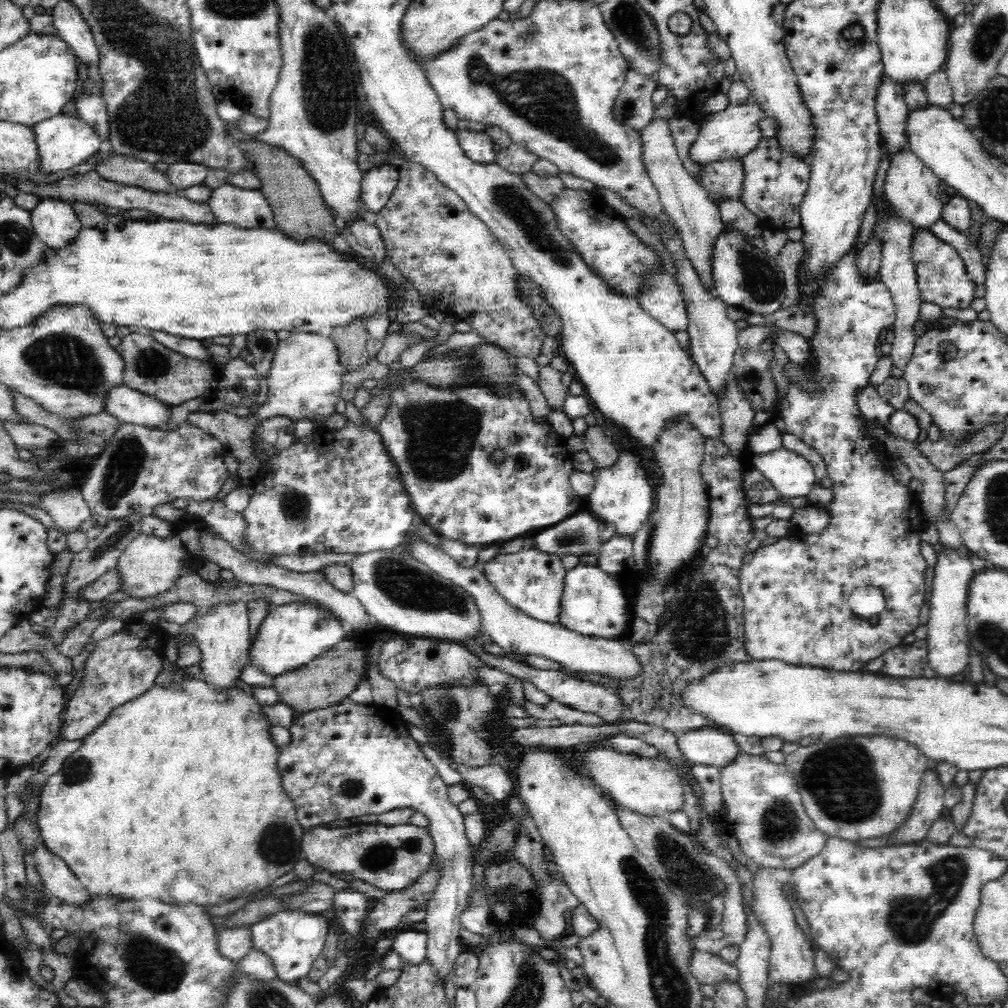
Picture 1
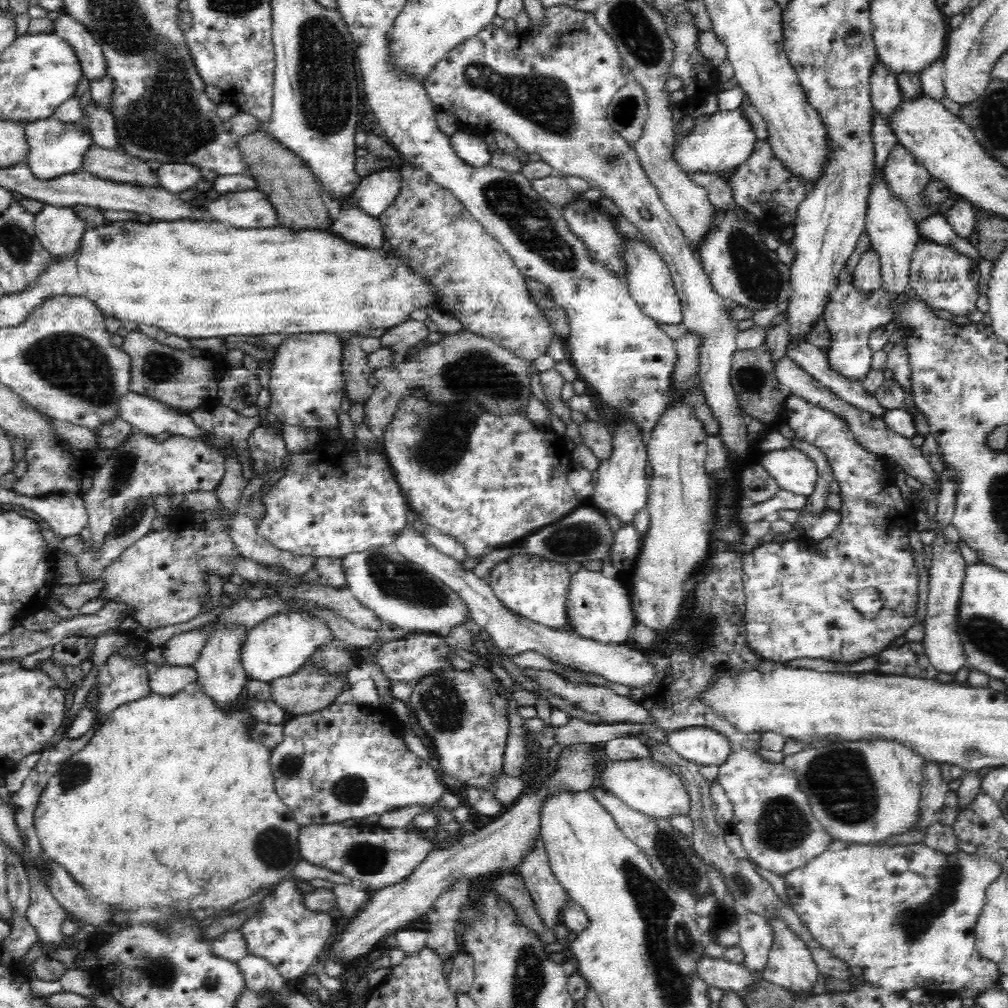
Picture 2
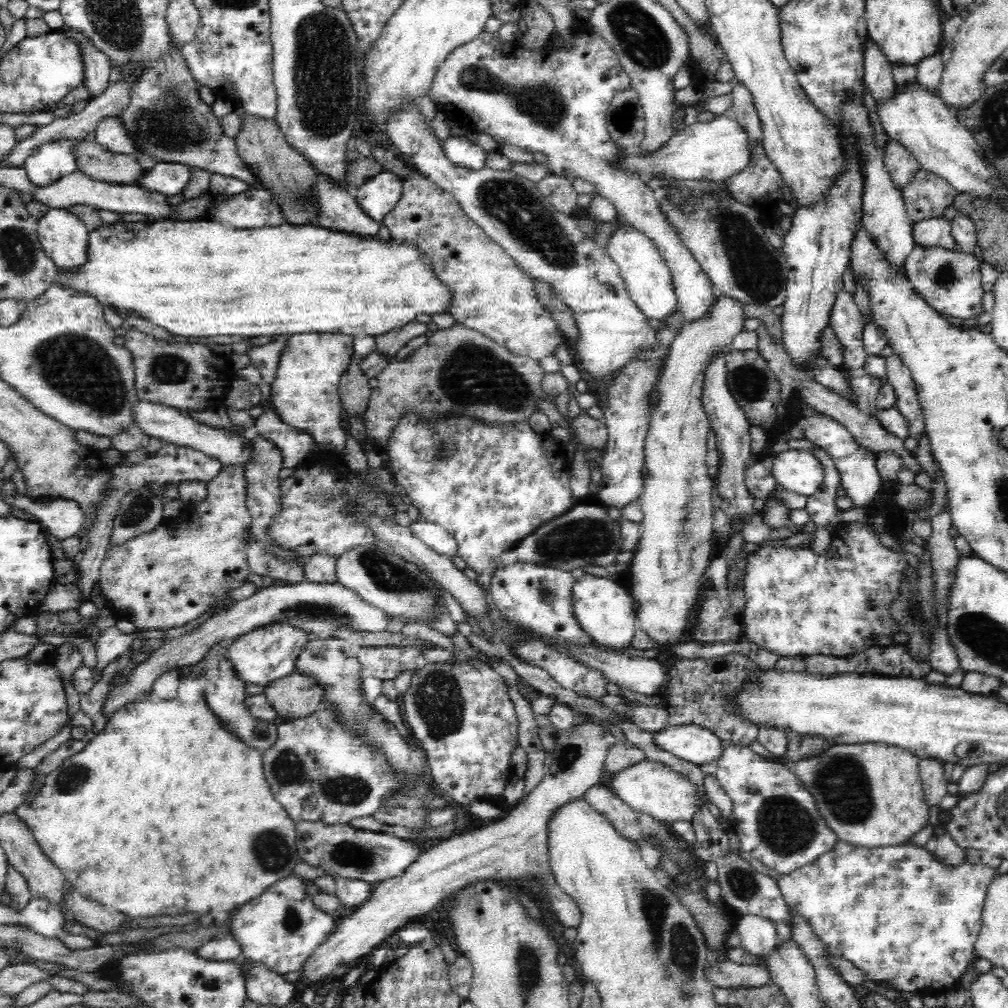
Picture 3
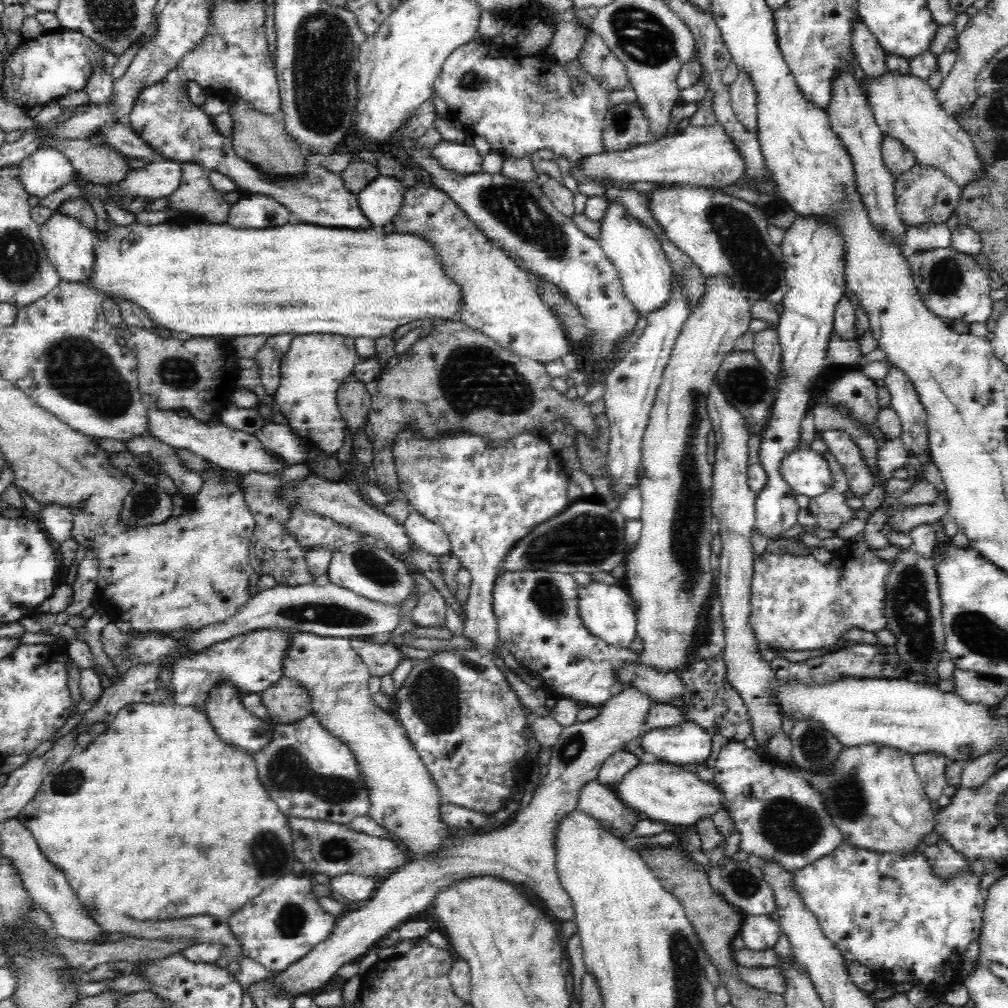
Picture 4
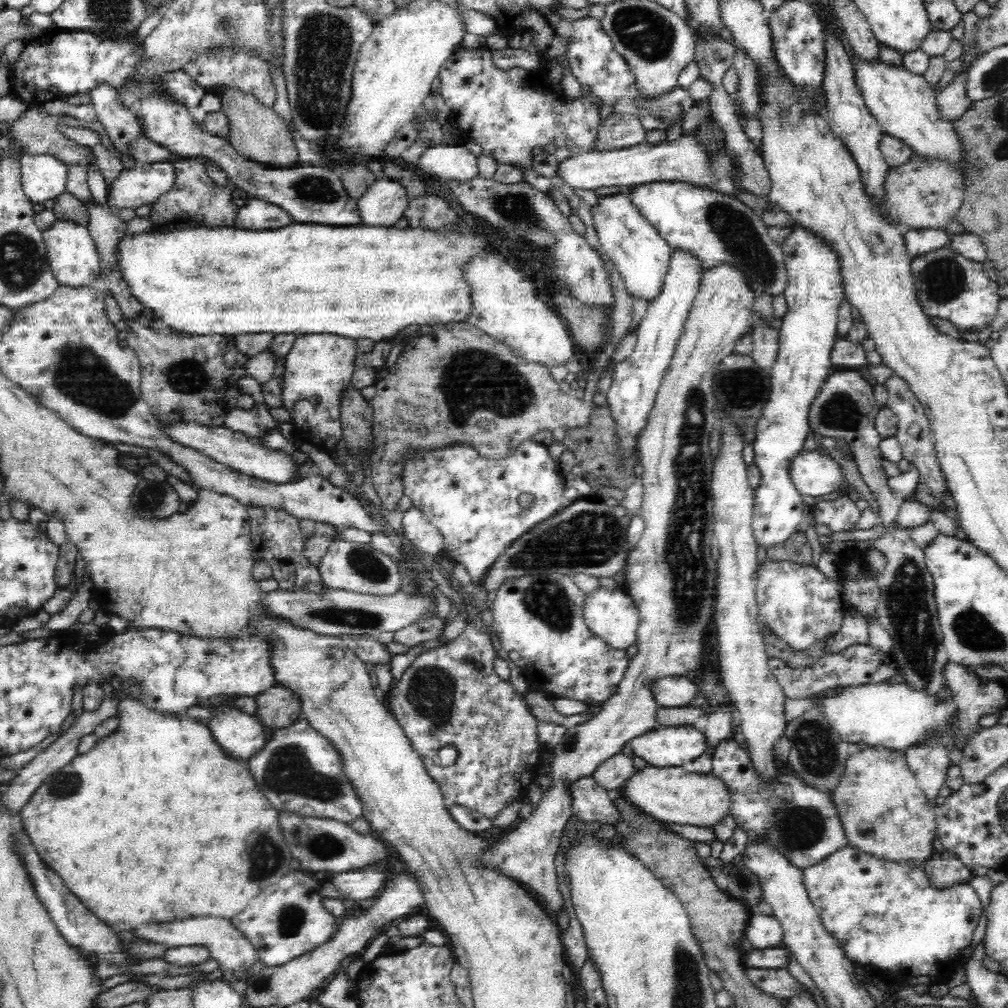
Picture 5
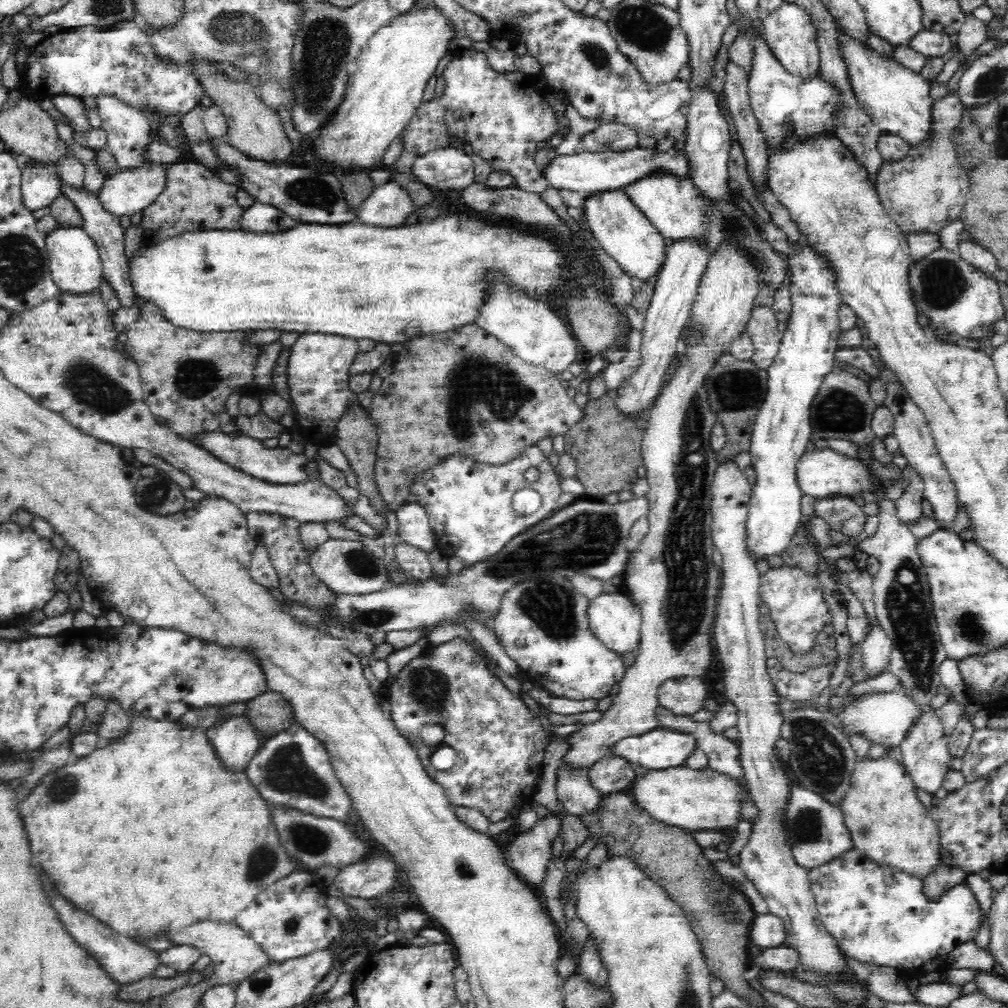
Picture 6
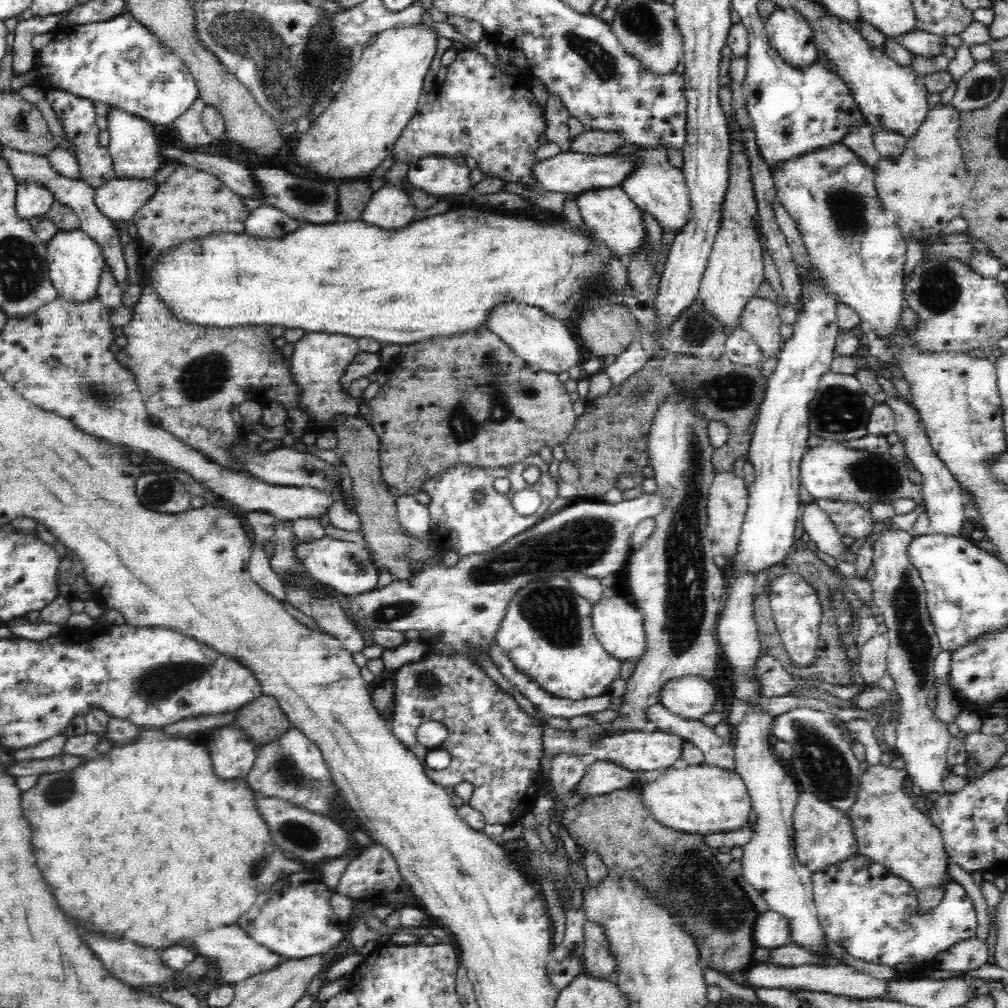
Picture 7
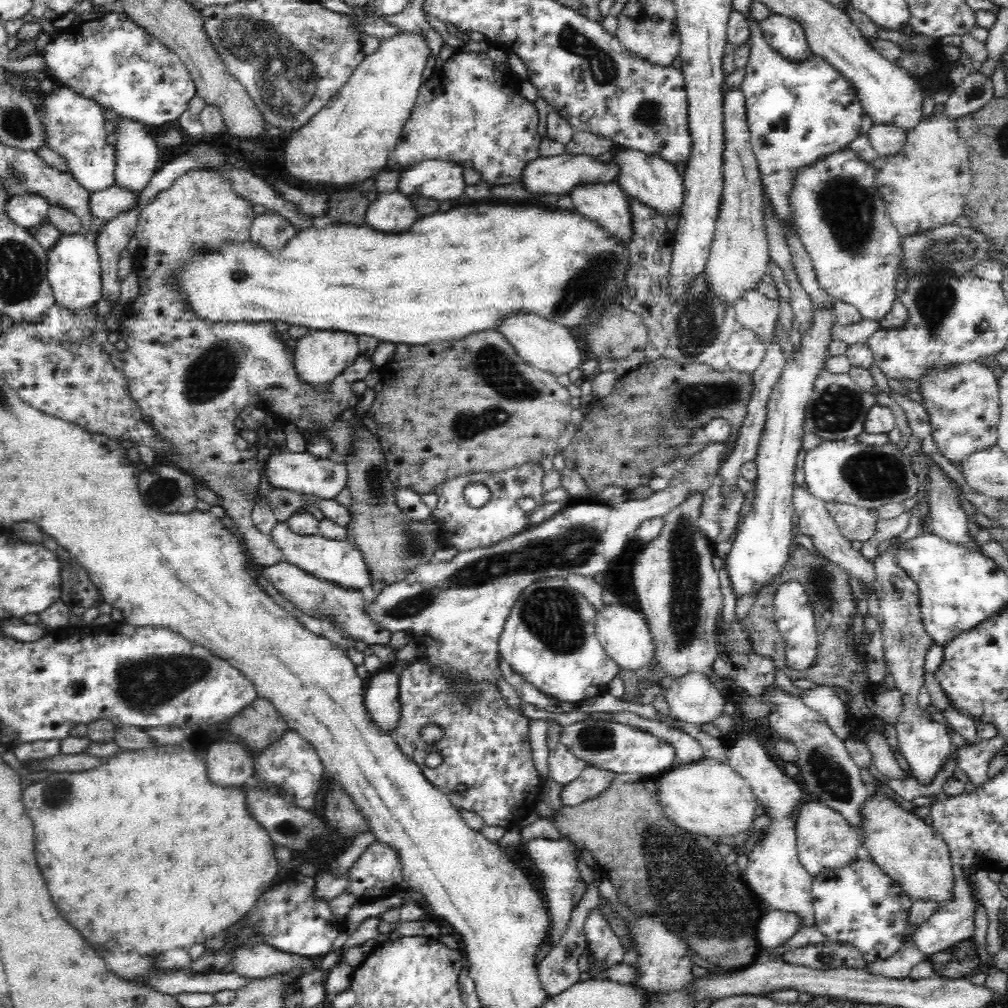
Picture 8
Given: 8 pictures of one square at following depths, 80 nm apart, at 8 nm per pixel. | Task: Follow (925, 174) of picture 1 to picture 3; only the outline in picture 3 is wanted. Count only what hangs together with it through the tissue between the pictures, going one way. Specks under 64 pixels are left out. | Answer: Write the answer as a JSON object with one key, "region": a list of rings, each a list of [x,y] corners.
{"region":[[[888,138],[884,147],[883,161],[895,187],[906,186],[908,180],[919,170],[915,156],[896,140]]]}

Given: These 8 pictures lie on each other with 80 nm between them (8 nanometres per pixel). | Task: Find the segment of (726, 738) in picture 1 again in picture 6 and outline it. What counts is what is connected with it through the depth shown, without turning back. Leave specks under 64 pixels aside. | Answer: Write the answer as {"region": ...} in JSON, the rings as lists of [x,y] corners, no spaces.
{"region":[[[656,728],[640,736],[618,740],[608,755],[624,759],[632,767],[638,765],[649,771],[664,770],[684,766],[686,756],[694,750],[695,745],[696,738],[690,733]]]}

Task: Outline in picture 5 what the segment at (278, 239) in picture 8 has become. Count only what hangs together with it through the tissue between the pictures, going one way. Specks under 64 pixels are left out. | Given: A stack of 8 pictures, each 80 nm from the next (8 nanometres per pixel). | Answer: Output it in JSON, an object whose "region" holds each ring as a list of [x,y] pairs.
{"region":[[[250,198],[238,210],[235,227],[252,230],[276,230],[292,223],[292,217],[282,208],[265,202],[265,200]]]}

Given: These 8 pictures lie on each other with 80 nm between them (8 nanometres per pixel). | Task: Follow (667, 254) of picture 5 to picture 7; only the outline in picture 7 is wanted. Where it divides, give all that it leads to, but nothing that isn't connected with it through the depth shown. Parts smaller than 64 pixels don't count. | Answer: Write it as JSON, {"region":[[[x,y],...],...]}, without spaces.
{"region":[[[621,186],[578,192],[574,200],[580,207],[580,213],[586,228],[592,231],[601,242],[604,242],[618,259],[622,254],[634,255],[643,247],[643,243],[646,242],[646,225],[643,224],[643,213],[636,207],[636,204],[633,204]]]}

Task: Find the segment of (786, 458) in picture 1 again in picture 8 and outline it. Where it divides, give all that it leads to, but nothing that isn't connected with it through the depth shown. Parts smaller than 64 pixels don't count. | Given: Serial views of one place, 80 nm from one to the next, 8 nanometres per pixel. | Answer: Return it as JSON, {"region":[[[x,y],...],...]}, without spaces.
{"region":[[[823,440],[813,450],[806,451],[805,487],[824,502],[856,505],[869,511],[878,510],[888,502],[904,502],[918,493],[919,477],[914,471],[912,458],[905,456],[891,441],[880,446],[868,446],[855,440]]]}

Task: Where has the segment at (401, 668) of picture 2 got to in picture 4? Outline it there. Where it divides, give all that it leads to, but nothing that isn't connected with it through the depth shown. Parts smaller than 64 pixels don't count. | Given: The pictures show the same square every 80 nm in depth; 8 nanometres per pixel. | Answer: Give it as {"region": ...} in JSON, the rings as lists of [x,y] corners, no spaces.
{"region":[[[370,637],[350,640],[351,647],[358,653],[362,662],[368,667],[371,676],[391,674],[396,664],[404,658],[393,643],[377,643]]]}

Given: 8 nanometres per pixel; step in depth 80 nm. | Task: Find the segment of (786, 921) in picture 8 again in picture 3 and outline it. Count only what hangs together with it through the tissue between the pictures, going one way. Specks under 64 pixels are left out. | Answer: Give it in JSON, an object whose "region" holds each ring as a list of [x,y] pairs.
{"region":[[[740,915],[734,931],[741,938],[741,948],[744,948],[749,955],[756,956],[758,960],[763,960],[776,949],[776,928],[769,919]]]}

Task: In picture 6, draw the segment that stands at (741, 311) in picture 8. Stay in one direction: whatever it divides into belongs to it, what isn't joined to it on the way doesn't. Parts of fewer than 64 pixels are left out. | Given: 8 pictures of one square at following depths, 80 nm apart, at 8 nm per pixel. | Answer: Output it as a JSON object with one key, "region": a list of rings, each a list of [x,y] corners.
{"region":[[[752,304],[745,330],[755,346],[753,363],[765,371],[774,362],[779,351],[782,333],[778,331],[778,322],[772,307]]]}

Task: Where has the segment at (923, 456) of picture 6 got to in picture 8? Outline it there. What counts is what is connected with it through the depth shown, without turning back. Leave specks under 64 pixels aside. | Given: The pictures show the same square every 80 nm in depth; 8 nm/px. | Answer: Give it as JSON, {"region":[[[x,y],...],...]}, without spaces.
{"region":[[[934,462],[926,472],[930,479],[929,515],[931,518],[930,533],[934,533],[943,540],[959,544],[963,548],[982,554],[974,536],[969,533],[968,521],[970,517],[962,510],[958,503],[955,485],[943,474],[943,470]]]}

